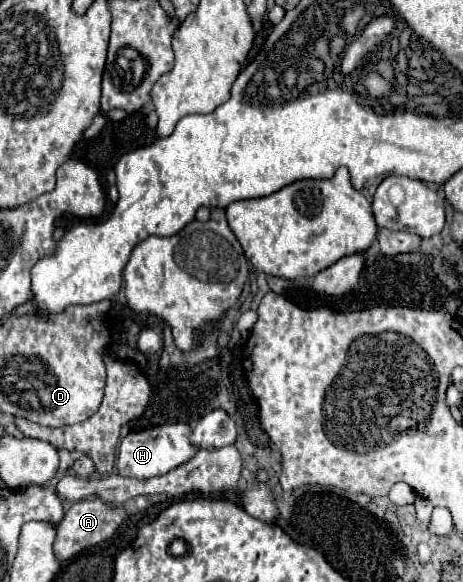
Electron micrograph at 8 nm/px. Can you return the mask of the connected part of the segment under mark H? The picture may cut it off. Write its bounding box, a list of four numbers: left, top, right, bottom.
[117,424,197,478]

